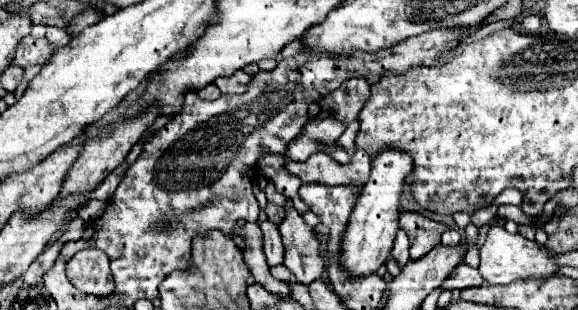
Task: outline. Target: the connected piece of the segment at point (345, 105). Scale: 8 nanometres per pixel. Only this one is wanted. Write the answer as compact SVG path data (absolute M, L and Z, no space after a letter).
M350 79L340 89L336 89L334 93L330 93L320 101L320 107L324 111L330 111L330 115L334 115L338 121L348 123L348 129L338 141L338 145L348 153L354 153L354 139L358 133L358 113L368 101L368 97L370 87L366 79Z

